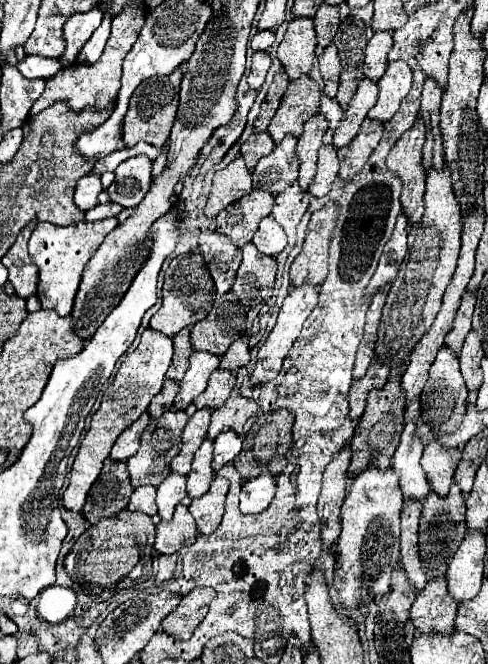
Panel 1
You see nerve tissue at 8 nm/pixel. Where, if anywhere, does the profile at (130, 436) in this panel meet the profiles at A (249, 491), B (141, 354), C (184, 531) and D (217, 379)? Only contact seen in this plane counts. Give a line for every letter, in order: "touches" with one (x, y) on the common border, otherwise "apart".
A: apart
B: touches (124, 430)
C: apart
D: apart

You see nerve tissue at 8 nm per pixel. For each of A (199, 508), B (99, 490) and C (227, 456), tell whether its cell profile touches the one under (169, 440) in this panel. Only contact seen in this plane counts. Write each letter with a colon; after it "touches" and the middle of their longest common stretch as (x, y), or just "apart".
A: apart
B: touches (129, 475)
C: apart

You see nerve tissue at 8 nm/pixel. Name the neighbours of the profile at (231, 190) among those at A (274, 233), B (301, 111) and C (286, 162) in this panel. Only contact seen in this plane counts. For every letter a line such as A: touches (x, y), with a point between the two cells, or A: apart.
A: apart
B: apart
C: touches (251, 180)

